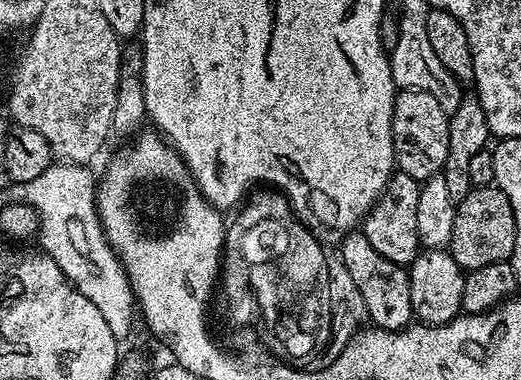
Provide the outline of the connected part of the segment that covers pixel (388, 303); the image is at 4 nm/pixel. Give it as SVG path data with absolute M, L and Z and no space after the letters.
M354 231L346 239L340 256L356 283L356 291L360 291L360 296L364 298L369 324L380 329L405 329L414 317L409 272L403 266L384 259L384 255L368 243L365 233Z

